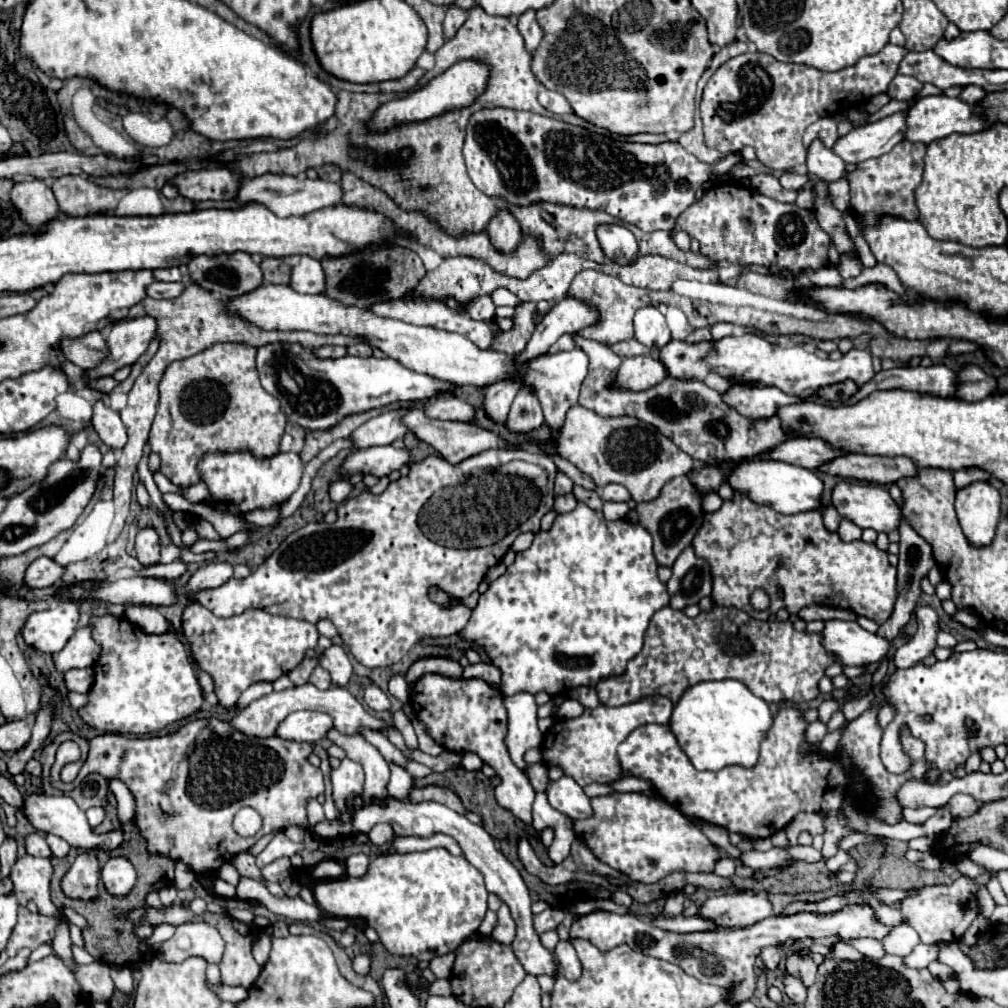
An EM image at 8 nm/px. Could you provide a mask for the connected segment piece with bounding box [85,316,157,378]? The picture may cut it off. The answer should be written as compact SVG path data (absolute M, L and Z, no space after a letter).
M141 316L133 320L119 320L113 324L107 336L109 356L97 368L85 372L87 378L113 374L125 364L137 362L137 358L147 350L149 342L157 336L157 320L153 316Z

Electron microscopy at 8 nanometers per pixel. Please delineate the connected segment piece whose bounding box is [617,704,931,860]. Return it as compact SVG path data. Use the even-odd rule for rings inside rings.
M871 704L859 718L849 722L839 740L839 750L825 756L811 742L805 740L809 722L795 706L785 706L773 716L773 728L769 728L761 742L759 762L753 768L725 766L719 772L699 772L679 748L669 726L643 724L635 728L627 740L619 746L617 758L625 776L649 780L655 794L667 804L677 808L689 820L701 820L725 828L729 834L737 832L749 840L769 838L783 830L799 812L815 812L825 820L825 848L823 856L829 860L839 850L839 840L853 834L845 820L845 798L855 776L861 776L869 786L863 796L863 808L885 824L897 824L903 820L903 806L897 800L899 788L907 780L925 782L925 774L931 764L923 752L915 752L913 766L905 774L889 774L879 758L879 744L883 728L877 722L879 706Z

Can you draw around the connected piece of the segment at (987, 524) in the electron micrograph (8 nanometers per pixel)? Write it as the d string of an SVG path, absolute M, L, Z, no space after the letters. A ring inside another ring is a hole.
M973 482L959 488L955 510L959 524L973 546L991 544L1001 514L1001 500L999 492L989 482Z

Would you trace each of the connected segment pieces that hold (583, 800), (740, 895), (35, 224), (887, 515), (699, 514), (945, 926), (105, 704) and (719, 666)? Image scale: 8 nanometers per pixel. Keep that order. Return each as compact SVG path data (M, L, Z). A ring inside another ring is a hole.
M561 776L559 780L549 780L545 788L549 804L559 810L561 814L577 820L587 818L593 814L589 806L589 796L583 792L583 788L569 776Z
M729 892L721 896L707 898L699 906L699 916L717 920L719 928L747 928L759 920L765 920L773 914L767 894L749 894L749 892Z
M43 180L19 182L11 190L11 202L21 212L21 220L29 226L31 232L41 232L41 228L59 216L57 200Z
M841 480L833 488L831 502L833 502L833 506L841 518L851 520L853 524L857 524L863 530L873 528L875 532L891 532L891 530L897 530L897 526L899 526L899 508L895 506L889 492L885 488L881 488L879 484Z
M677 476L669 484L665 484L665 488L661 490L661 496L657 496L657 500L637 504L639 524L653 536L653 552L655 552L655 558L659 564L673 566L673 562L677 560L681 550L691 544L693 536L697 534L697 528L701 528L701 520L705 514L701 508L703 496L705 494L699 492L689 482L687 476Z
M957 878L949 886L921 886L917 888L917 894L907 896L899 900L899 910L903 916L903 922L913 926L921 938L921 942L927 944L941 944L941 942L957 942L967 932L971 922L979 916L979 902L977 892L981 884L973 878Z
M113 616L93 618L91 624L95 626L95 640L101 644L103 652L101 652L101 658L93 664L95 682L87 694L89 702L85 708L79 710L81 718L89 726L101 732L151 734L151 732L163 730L175 720L183 720L195 714L203 706L203 690L197 682L193 666L189 664L183 642L177 636L173 636L175 628L171 628L171 632L163 636L145 634L141 628L131 624L127 618L113 618Z
M715 602L711 610L699 612L695 618L665 606L653 614L645 632L645 644L627 664L625 672L599 680L595 690L599 702L605 706L629 704L651 694L661 694L677 702L689 686L701 680L733 678L741 680L765 702L803 704L821 694L819 680L837 662L837 656L825 650L821 640L823 636L819 632L797 632L791 620L753 620L739 608L719 606Z

